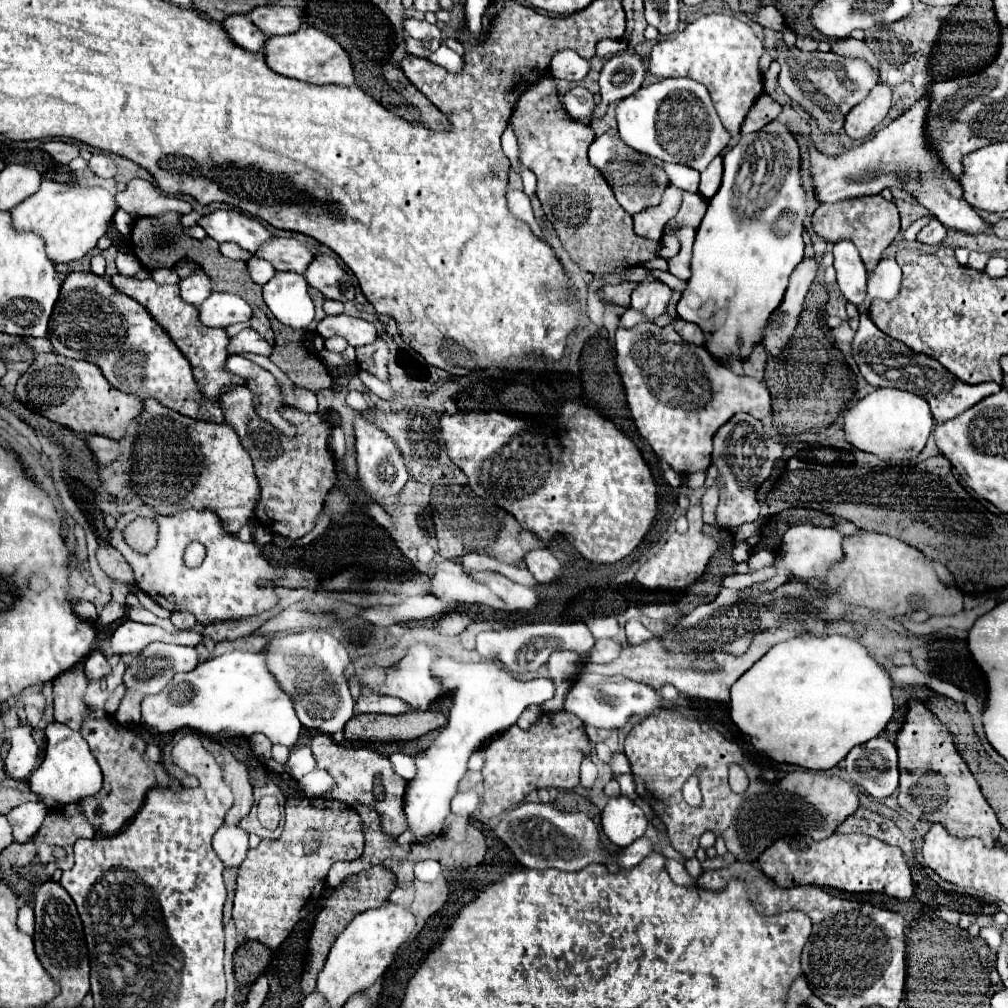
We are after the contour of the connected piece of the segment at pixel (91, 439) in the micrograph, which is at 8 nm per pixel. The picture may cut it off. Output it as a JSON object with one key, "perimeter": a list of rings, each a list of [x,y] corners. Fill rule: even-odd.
{"perimeter":[[[86,435],[84,437],[86,443],[88,443],[88,449],[92,451],[94,459],[102,465],[108,465],[116,459],[118,455],[118,441],[112,441],[108,437],[100,437],[100,435]]]}

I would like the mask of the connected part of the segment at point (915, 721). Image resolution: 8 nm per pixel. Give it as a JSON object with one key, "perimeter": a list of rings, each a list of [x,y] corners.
{"perimeter":[[[908,701],[908,713],[894,745],[898,749],[900,765],[898,805],[922,821],[944,825],[954,837],[980,837],[986,847],[994,847],[1000,833],[1000,821],[984,799],[974,775],[954,749],[952,735],[924,703]]]}

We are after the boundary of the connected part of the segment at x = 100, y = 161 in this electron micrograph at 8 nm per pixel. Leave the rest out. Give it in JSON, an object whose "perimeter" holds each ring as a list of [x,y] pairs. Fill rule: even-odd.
{"perimeter":[[[94,153],[92,159],[88,161],[88,169],[102,179],[116,177],[116,165],[112,161],[112,155],[108,155],[108,153]]]}

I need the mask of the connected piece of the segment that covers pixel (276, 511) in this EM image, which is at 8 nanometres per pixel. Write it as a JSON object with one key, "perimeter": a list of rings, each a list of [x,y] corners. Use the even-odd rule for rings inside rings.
{"perimeter":[[[242,385],[228,387],[228,391],[218,397],[218,405],[222,405],[226,423],[234,427],[242,447],[254,463],[260,483],[260,499],[254,509],[258,521],[272,533],[288,539],[300,539],[310,533],[322,513],[324,497],[336,483],[334,459],[328,451],[330,427],[316,413],[302,413],[298,409],[284,407],[282,417],[296,427],[296,439],[290,439],[256,415],[252,393]]]}

